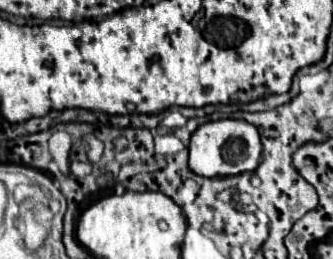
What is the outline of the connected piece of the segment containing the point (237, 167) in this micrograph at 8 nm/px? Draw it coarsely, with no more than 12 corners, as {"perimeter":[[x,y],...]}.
{"perimeter":[[212,121],[190,141],[190,169],[202,177],[256,171],[254,125]]}

